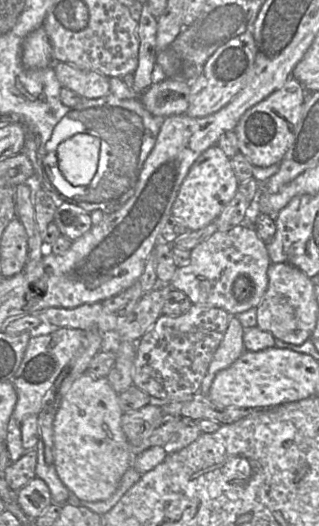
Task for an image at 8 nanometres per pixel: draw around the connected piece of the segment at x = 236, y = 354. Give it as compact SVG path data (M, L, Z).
M233 316L224 338L209 364L199 393L207 396L211 383L217 373L231 366L246 351L243 343L244 330L245 328L241 325L238 318Z

